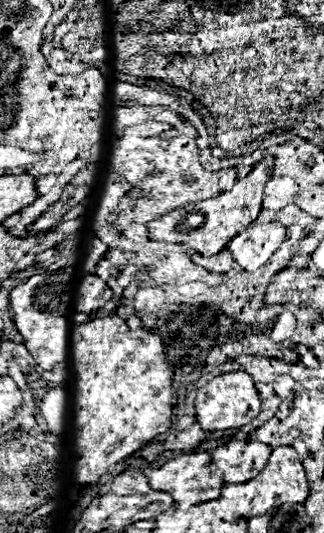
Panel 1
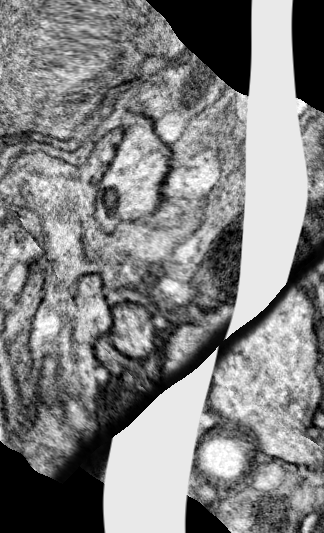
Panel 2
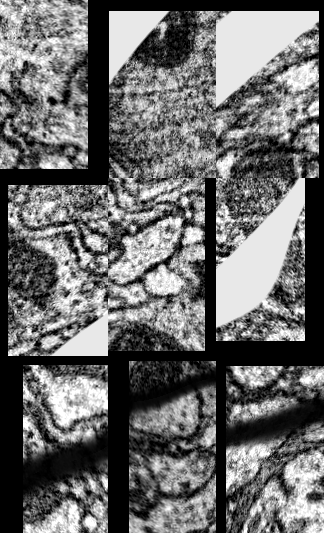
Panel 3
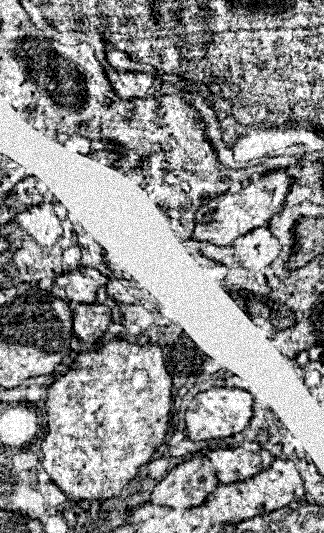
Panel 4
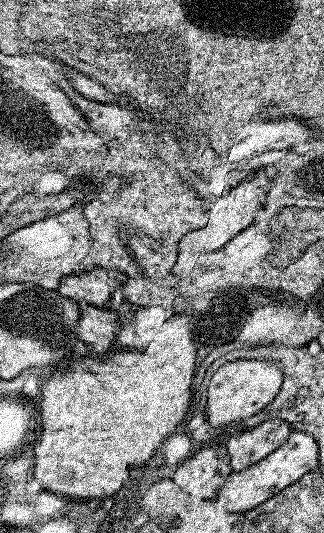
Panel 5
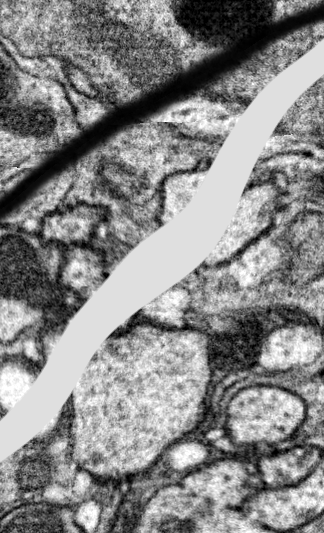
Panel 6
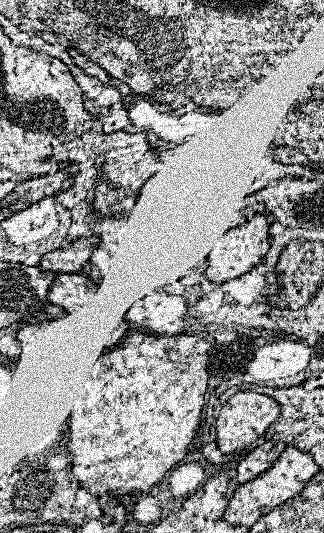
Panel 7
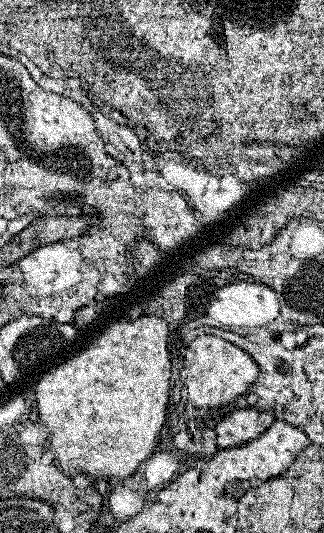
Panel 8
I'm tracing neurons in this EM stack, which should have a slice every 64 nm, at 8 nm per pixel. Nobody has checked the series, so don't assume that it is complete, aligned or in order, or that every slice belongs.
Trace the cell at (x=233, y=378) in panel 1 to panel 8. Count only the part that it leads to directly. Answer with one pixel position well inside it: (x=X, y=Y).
(x=213, y=369)

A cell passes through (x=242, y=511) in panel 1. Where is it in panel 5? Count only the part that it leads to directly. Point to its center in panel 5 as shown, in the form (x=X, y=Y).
(x=243, y=493)

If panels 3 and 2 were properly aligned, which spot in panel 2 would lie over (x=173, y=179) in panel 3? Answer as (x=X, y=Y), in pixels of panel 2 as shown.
(x=97, y=112)

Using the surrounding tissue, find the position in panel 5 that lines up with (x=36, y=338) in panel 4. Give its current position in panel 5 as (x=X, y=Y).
(x=40, y=327)

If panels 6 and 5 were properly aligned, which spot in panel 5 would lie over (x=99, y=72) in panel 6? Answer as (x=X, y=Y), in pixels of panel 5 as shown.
(x=115, y=81)

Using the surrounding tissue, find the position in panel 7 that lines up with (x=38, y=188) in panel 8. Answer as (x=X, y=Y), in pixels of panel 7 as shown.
(x=20, y=152)

